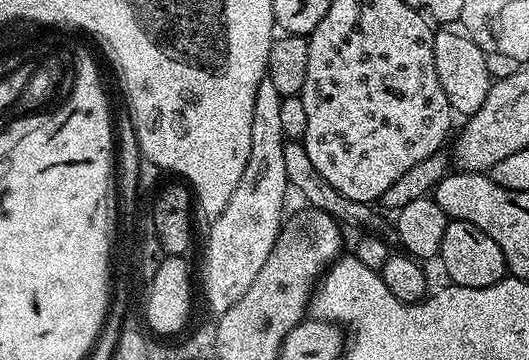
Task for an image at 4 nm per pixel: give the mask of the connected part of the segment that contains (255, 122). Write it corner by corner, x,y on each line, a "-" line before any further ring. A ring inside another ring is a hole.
265,75
254,95
254,119
250,119
250,159
246,171
218,216
211,218
208,242
204,245
204,297
216,315
230,311
258,276
258,271
280,235
286,221
284,196
290,193
286,179
286,162
282,147
286,140
282,131
282,103
284,98

